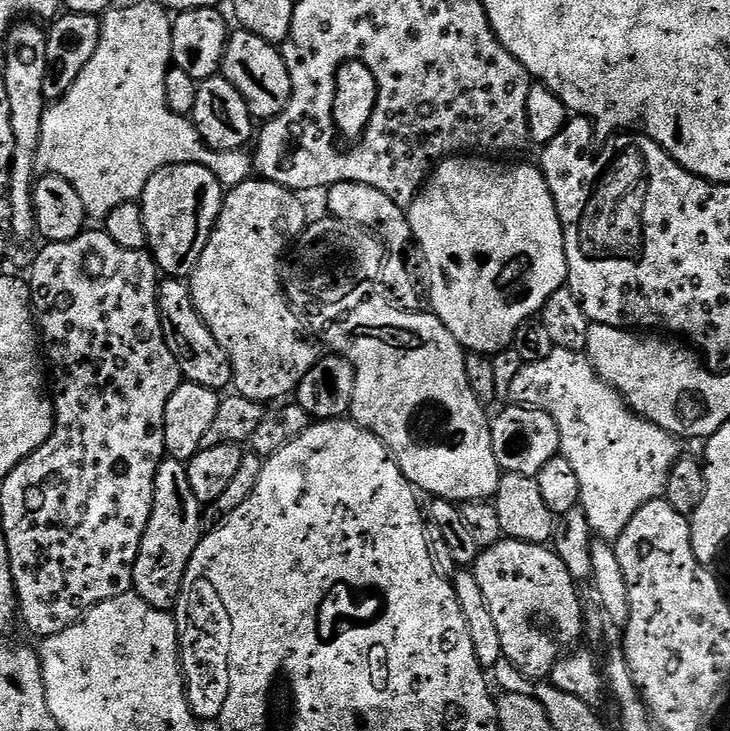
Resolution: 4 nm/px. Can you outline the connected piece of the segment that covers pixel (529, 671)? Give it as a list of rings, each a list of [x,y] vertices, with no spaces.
[[[501,538],[489,545],[477,555],[474,571],[478,578],[478,586],[486,597],[486,606],[490,606],[490,615],[498,626],[498,634],[502,637],[503,659],[509,660],[524,676],[529,676],[532,682],[540,682],[551,677],[552,667],[556,659],[562,655],[560,640],[564,646],[577,643],[580,632],[585,631],[584,609],[582,599],[576,593],[577,581],[572,579],[570,570],[558,558],[551,547],[542,544],[531,544],[526,540]]]

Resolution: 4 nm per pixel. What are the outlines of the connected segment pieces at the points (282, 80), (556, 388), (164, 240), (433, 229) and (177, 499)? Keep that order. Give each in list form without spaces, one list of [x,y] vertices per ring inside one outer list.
[[[236,30],[229,35],[228,47],[224,49],[222,76],[240,91],[248,104],[248,111],[256,118],[279,116],[292,96],[290,74],[281,49],[252,32]]]
[[[556,348],[546,358],[520,366],[508,384],[508,392],[512,395],[512,404],[541,408],[554,418],[560,435],[559,455],[564,456],[566,462],[574,466],[574,474],[578,474],[579,507],[584,509],[592,531],[599,539],[616,541],[642,505],[663,497],[670,470],[682,455],[681,441],[667,429],[632,411],[624,397],[596,373],[584,352]]]
[[[172,164],[158,170],[150,182],[146,182],[138,203],[144,215],[147,247],[157,269],[165,277],[191,277],[200,255],[206,249],[207,240],[220,217],[222,203],[220,177],[212,171],[211,167],[203,164]]]
[[[452,156],[442,160],[433,169],[424,187],[409,204],[406,215],[408,225],[411,226],[413,239],[415,243],[418,242],[424,256],[428,272],[428,292],[432,304],[430,308],[433,315],[444,322],[452,336],[465,351],[475,355],[494,356],[494,353],[500,352],[504,348],[506,350],[511,345],[513,334],[515,334],[518,326],[533,317],[534,312],[532,310],[543,311],[544,304],[549,300],[550,295],[565,287],[568,279],[568,261],[565,258],[564,229],[561,220],[558,218],[552,191],[550,191],[544,173],[539,167],[533,165],[533,167],[508,168],[505,170],[504,176],[494,176],[492,167],[471,166],[464,158],[466,157]]]
[[[165,458],[156,475],[154,506],[132,571],[132,586],[136,595],[150,606],[172,610],[175,609],[176,599],[179,596],[181,599],[184,575],[190,566],[190,558],[194,558],[194,550],[198,550],[200,545],[200,511],[202,505],[190,486],[187,463]]]

